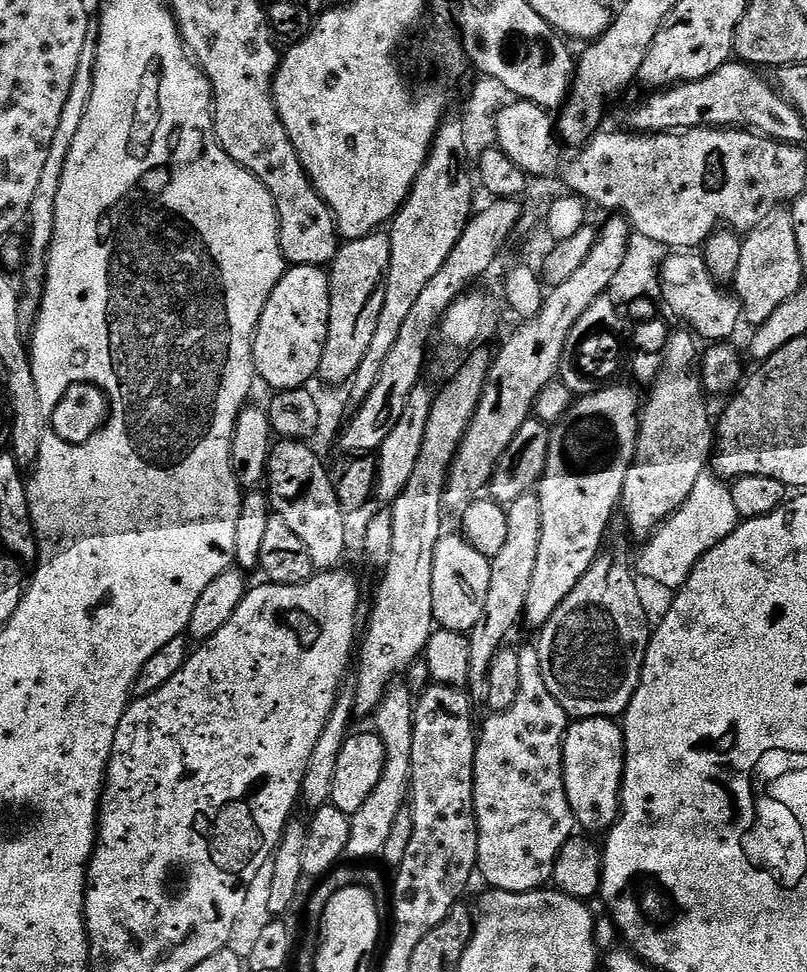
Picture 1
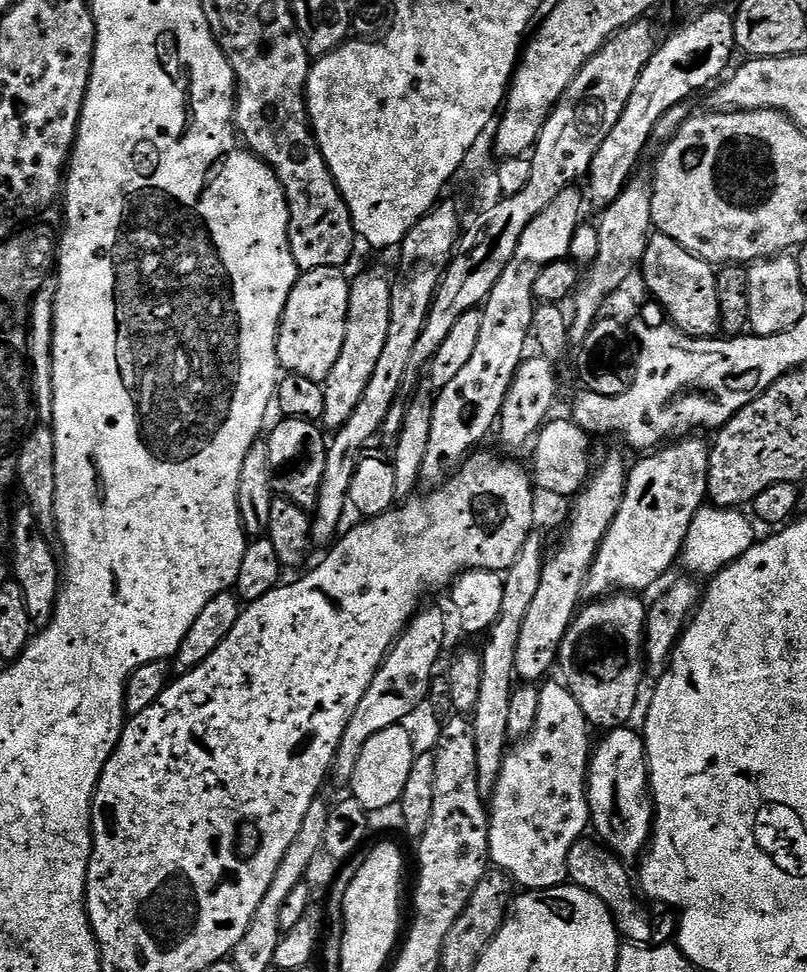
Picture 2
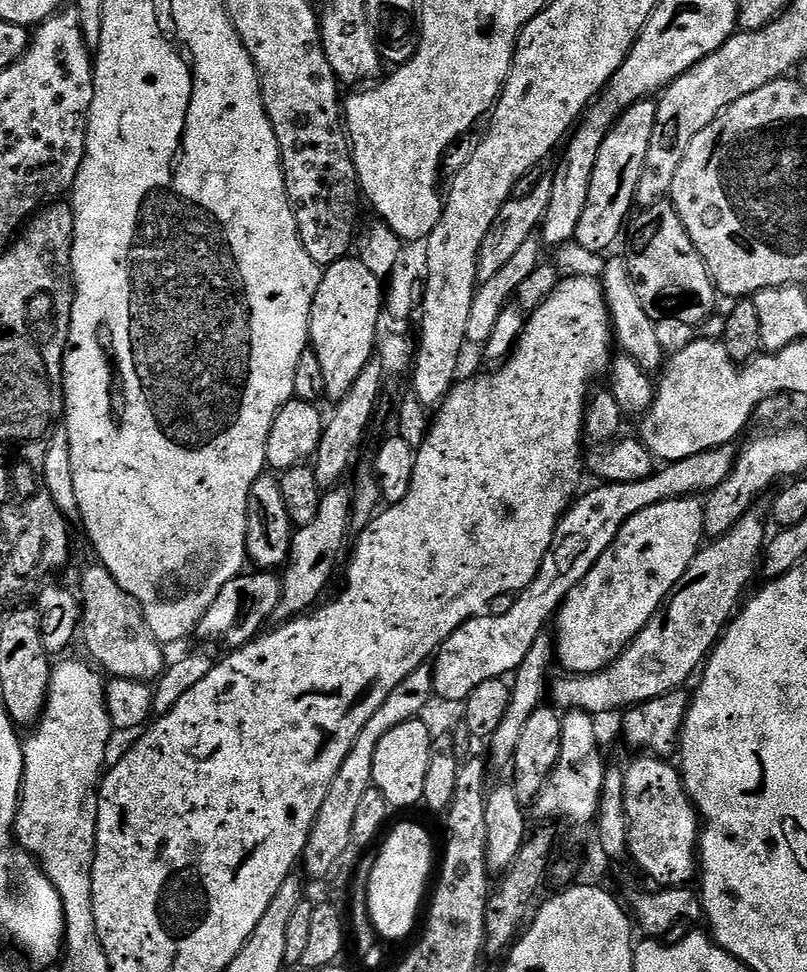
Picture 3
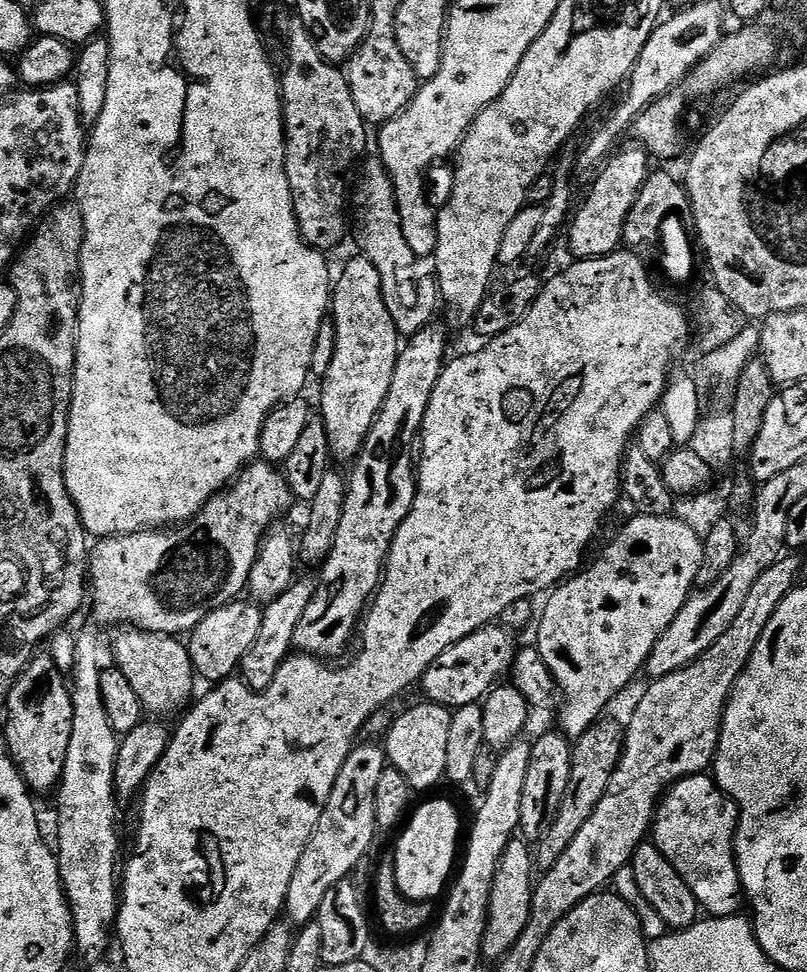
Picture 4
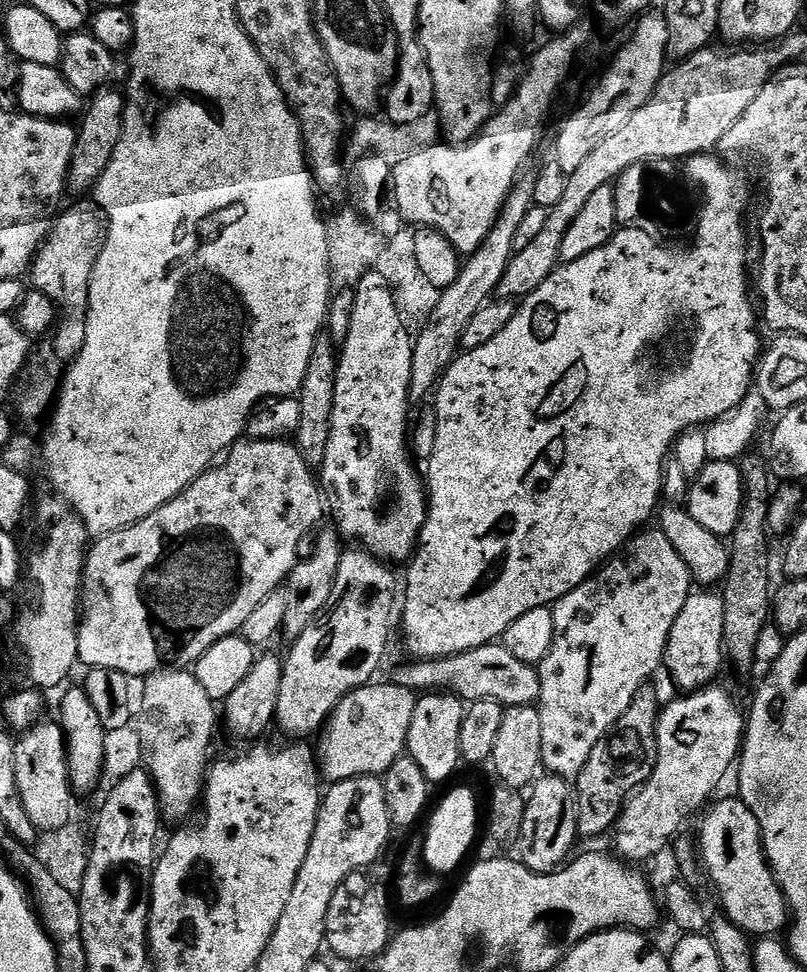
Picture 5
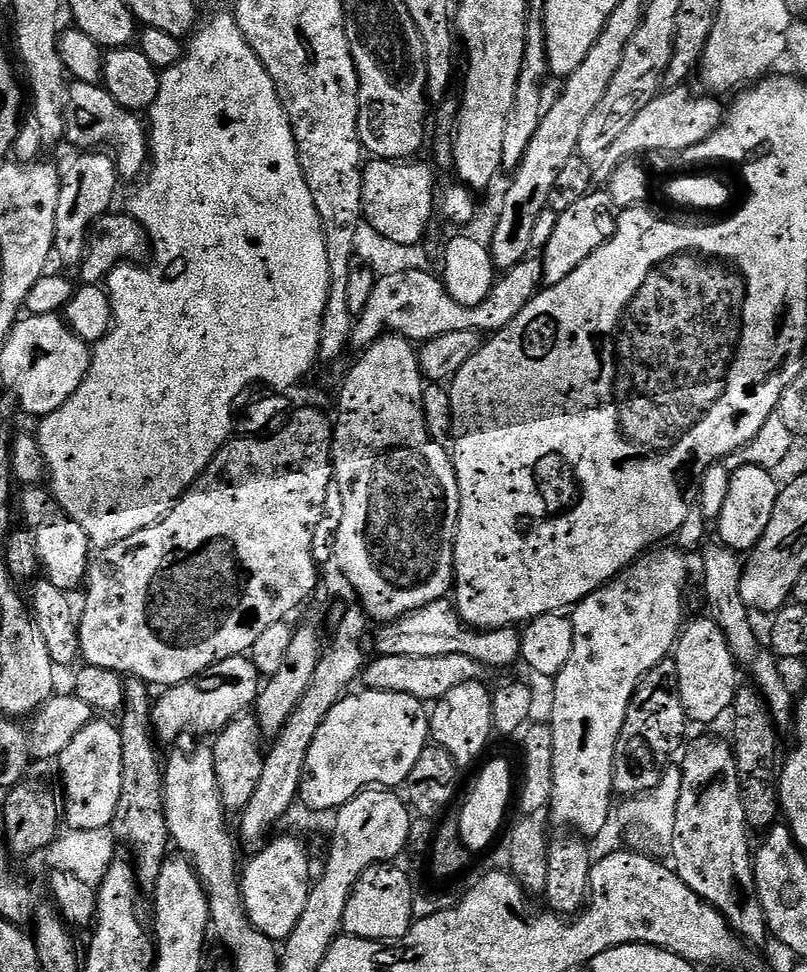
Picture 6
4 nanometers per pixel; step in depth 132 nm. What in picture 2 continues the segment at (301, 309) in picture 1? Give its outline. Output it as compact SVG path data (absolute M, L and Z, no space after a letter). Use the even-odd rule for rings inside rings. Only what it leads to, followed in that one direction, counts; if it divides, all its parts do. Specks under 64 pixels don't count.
M340 268L310 270L303 273L297 280L294 290L290 290L290 298L284 307L284 316L280 319L280 333L276 336L276 353L280 359L281 369L310 370L306 368L316 368L317 374L315 373L315 375L320 378L327 378L330 370L334 370L334 362L338 362L338 354L342 354L342 346L346 338L346 322L348 321L350 280L342 273Z

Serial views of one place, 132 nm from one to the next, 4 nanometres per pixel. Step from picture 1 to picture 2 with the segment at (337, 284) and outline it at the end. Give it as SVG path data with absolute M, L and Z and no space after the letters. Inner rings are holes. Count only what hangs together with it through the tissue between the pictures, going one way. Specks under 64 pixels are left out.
M368 268L357 280L351 281L348 289L348 321L346 338L334 370L323 381L325 408L322 424L325 429L339 430L355 412L363 392L375 372L382 348L386 344L387 328L391 320L391 296L393 285L388 285L388 276L380 268Z

